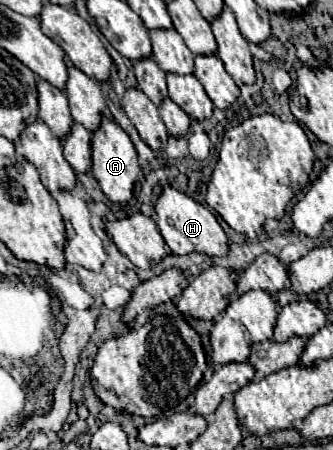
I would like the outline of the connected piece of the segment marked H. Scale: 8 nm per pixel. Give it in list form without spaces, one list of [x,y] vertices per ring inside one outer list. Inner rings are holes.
[[[165,188],[159,202],[155,204],[155,212],[157,212],[157,226],[161,236],[165,238],[167,246],[171,248],[173,254],[177,256],[185,256],[185,254],[207,254],[209,258],[221,258],[227,256],[229,252],[229,244],[227,244],[227,236],[221,228],[221,224],[217,222],[217,218],[205,208],[201,206],[197,200],[189,198],[187,194],[175,190],[175,188]]]

